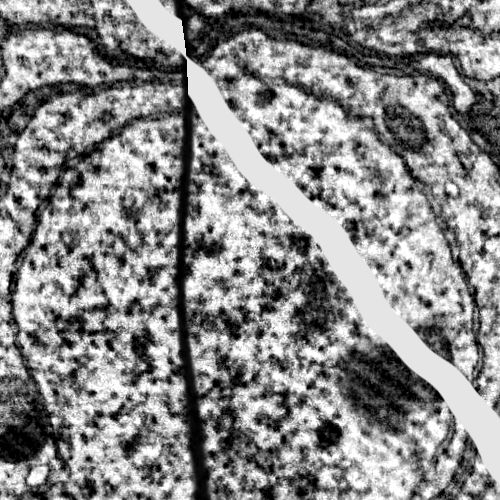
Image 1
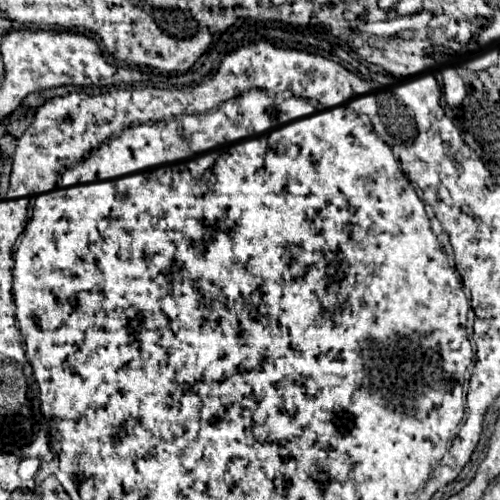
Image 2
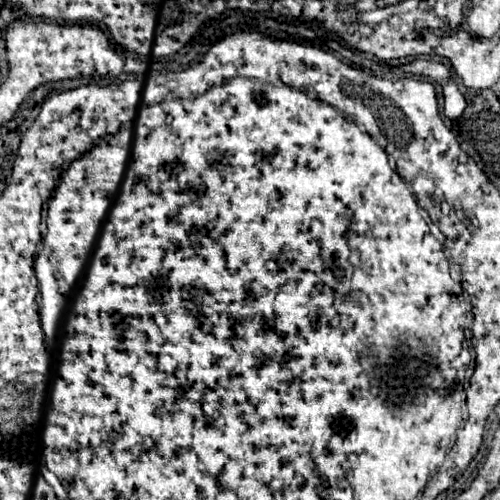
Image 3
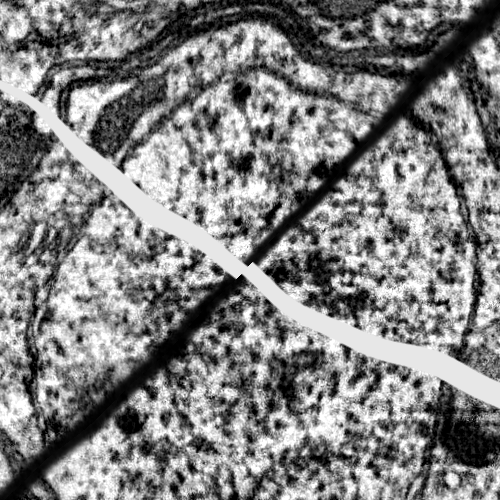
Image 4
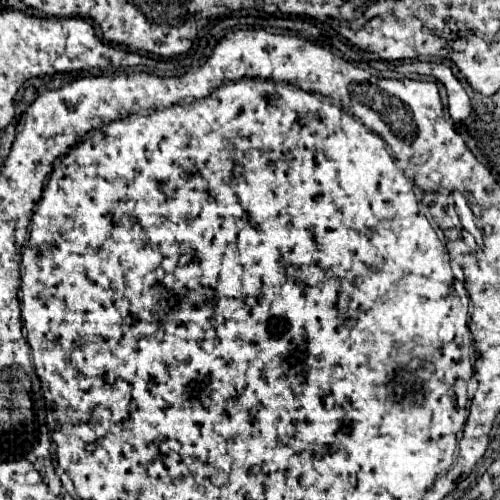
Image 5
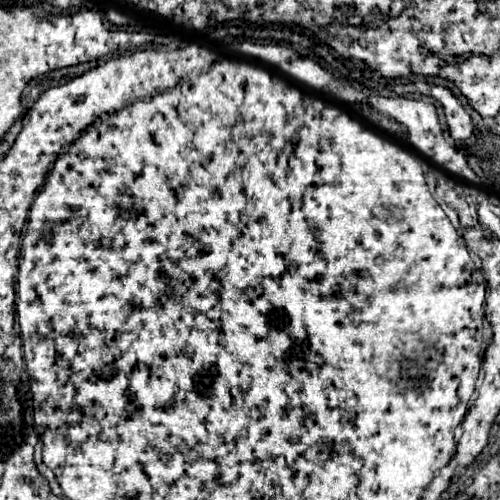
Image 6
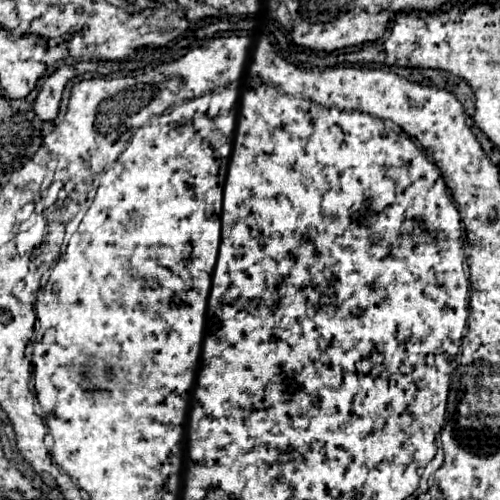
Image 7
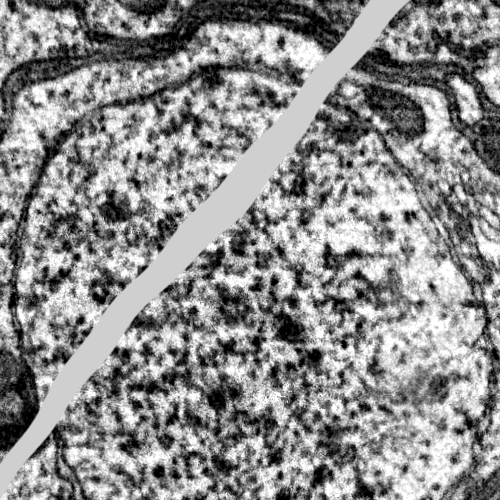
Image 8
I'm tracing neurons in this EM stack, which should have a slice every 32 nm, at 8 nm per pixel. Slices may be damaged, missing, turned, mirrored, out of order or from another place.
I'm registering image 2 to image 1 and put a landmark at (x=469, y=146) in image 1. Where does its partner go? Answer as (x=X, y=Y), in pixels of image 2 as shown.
(x=460, y=148)

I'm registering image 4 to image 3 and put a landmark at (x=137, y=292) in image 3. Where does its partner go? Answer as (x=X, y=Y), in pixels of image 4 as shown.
(x=339, y=273)

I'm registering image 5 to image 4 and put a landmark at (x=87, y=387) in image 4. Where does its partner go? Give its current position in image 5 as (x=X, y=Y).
(x=421, y=356)

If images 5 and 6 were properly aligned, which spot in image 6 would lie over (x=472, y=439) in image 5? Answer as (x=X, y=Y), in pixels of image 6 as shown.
(x=469, y=434)

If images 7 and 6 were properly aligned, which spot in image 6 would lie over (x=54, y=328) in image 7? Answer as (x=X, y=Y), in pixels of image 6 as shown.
(x=466, y=313)

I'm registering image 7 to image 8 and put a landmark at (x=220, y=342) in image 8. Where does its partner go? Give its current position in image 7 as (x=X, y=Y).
(x=282, y=332)

